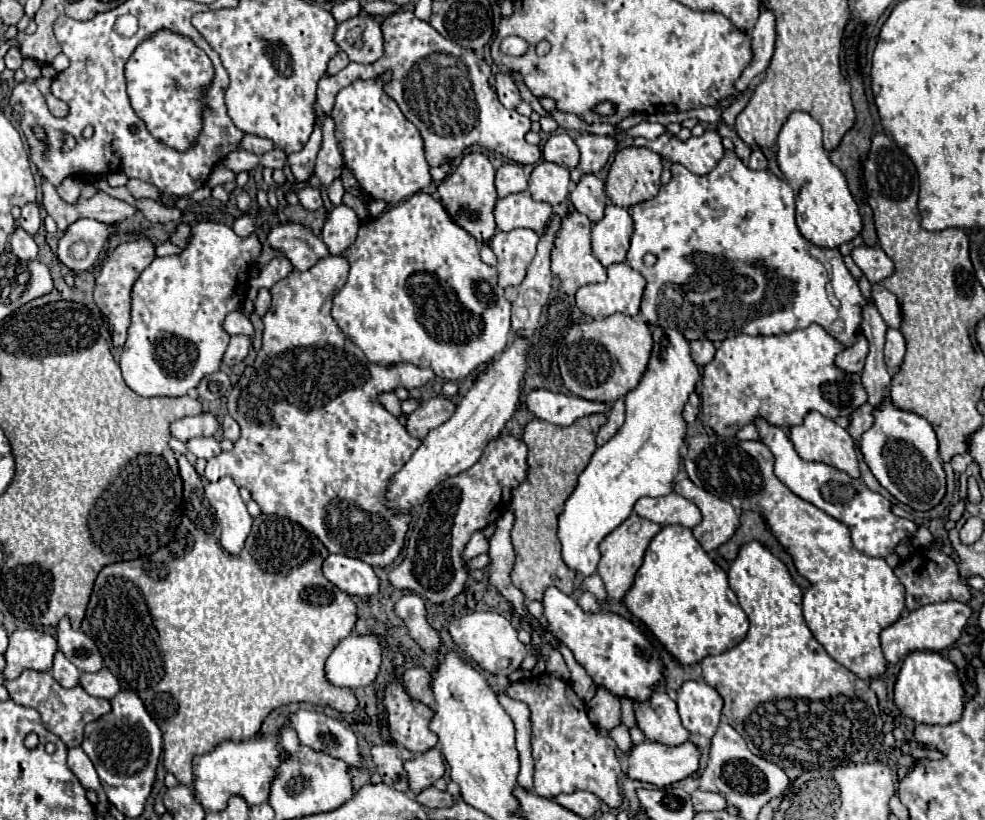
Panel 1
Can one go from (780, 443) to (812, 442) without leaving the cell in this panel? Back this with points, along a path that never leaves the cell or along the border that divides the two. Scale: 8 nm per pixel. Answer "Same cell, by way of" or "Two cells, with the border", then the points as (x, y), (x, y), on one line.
Two cells, with the border (788, 431), (790, 440), (802, 460), (810, 462), (822, 461), (823, 463), (835, 466), (838, 470), (849, 473), (850, 476), (860, 477)

